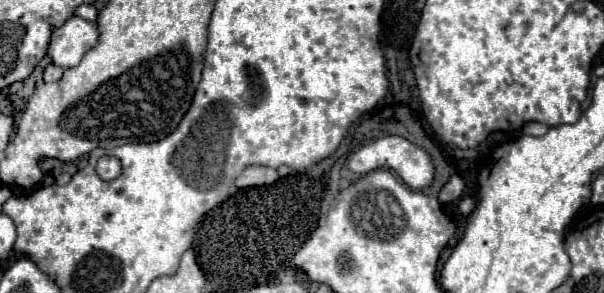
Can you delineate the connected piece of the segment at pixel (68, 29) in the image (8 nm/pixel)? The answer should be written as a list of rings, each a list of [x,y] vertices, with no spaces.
[[[81,17],[67,19],[61,27],[55,27],[49,39],[49,57],[53,65],[75,67],[83,59],[83,53],[95,45],[99,37],[97,25]]]

